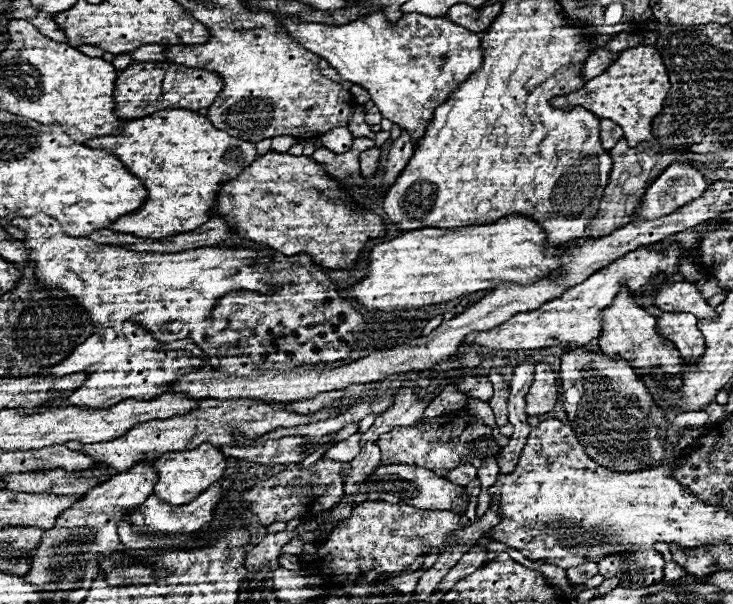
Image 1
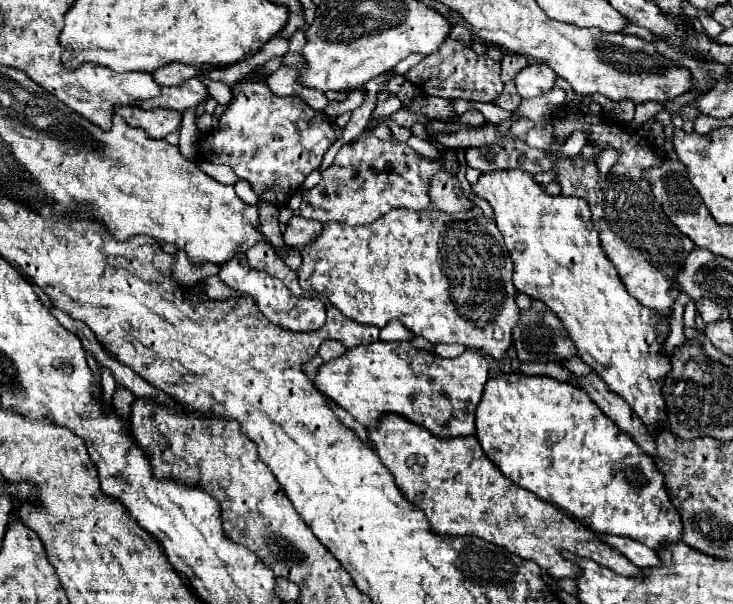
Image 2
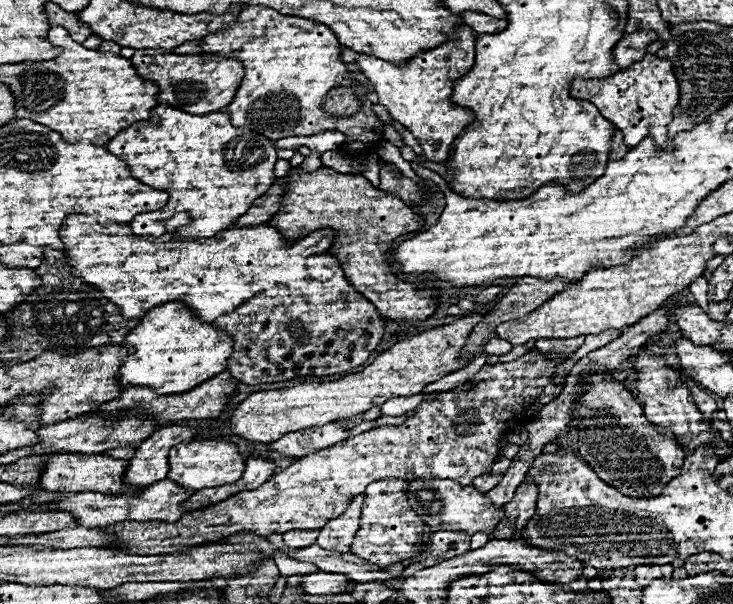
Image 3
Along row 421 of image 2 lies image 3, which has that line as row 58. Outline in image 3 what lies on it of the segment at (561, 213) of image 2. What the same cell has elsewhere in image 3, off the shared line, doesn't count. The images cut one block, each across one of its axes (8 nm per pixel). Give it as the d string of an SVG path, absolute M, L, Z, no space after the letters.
M646 54L640 62L634 62L608 78L588 82L590 84L586 84L586 80L574 80L570 86L570 96L592 102L606 120L622 130L628 146L636 146L644 138L652 138L662 148L666 146L666 126L670 124L672 110L678 104L678 82L668 60Z

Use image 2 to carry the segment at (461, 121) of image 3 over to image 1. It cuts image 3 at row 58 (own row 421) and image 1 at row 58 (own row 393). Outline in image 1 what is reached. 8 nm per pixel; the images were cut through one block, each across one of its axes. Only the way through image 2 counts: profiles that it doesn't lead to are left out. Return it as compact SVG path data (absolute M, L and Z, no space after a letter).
M274 12L274 16L276 20L280 20L280 28L284 28L292 40L300 42L308 52L326 60L344 80L366 88L370 100L380 108L382 116L392 120L394 124L400 124L402 130L410 132L410 136L418 140L424 136L428 124L432 122L434 110L440 104L444 104L448 96L482 66L480 36L446 18L432 18L412 12L396 20L396 24L390 24L382 12L370 12L348 24L342 24L340 28L334 24L308 24L300 20L296 14L286 16Z

